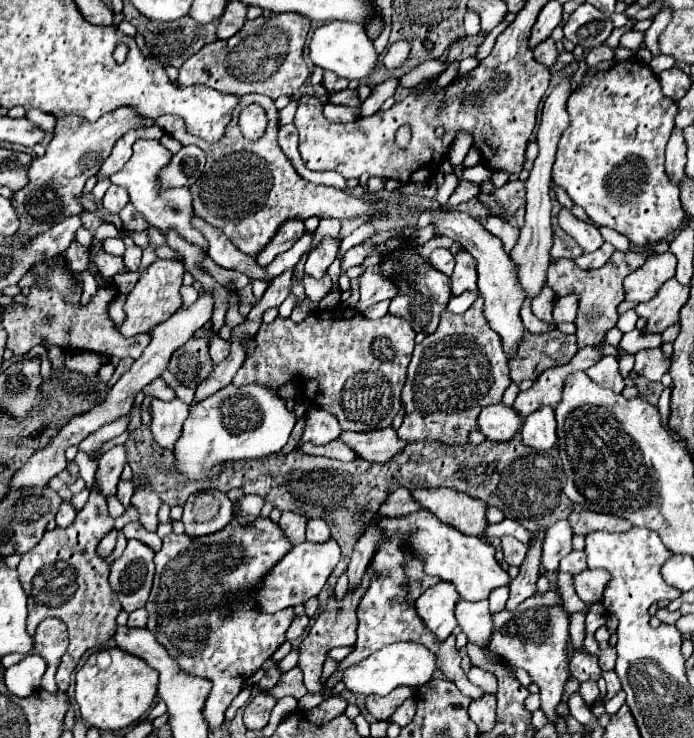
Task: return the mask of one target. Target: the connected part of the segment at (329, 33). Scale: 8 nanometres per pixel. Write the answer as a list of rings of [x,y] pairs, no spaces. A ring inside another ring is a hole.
[[[330,22],[330,24],[320,26],[314,32],[314,36],[310,40],[310,58],[316,66],[332,70],[334,74],[348,78],[348,80],[352,80],[352,78],[362,80],[362,78],[370,76],[378,62],[378,54],[374,50],[370,36],[366,34],[366,28],[362,28],[358,24],[344,24],[344,22]]]

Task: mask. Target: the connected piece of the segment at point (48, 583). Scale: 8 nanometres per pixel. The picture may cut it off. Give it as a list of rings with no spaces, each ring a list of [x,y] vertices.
[[[94,482],[86,506],[78,512],[78,520],[70,528],[54,528],[46,532],[18,564],[18,578],[28,594],[28,633],[34,637],[38,624],[50,616],[60,618],[68,626],[70,648],[62,656],[56,672],[60,692],[68,690],[70,674],[78,666],[82,654],[90,648],[100,648],[106,640],[110,640],[116,628],[116,616],[122,610],[114,590],[108,584],[108,574],[112,562],[122,556],[128,540],[122,536],[122,532],[118,532],[118,542],[112,554],[108,558],[96,554],[96,544],[112,528],[114,520],[108,514],[106,500]]]

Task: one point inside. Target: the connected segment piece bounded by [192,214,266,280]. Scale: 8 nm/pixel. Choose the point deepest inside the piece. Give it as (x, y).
(220, 249)

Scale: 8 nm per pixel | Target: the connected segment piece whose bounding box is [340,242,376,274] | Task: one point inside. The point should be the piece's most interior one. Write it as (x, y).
(356, 255)

